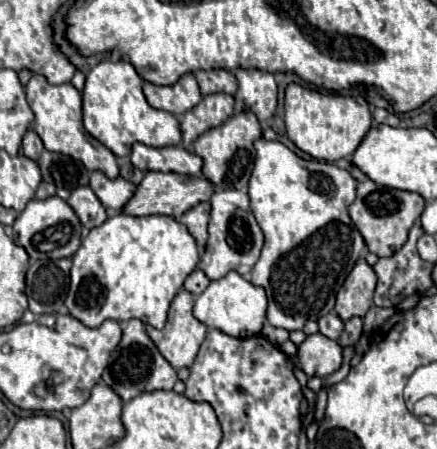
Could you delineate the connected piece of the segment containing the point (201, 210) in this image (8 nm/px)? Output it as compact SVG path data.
M199 202L197 206L193 206L191 210L187 210L187 212L181 216L181 224L185 224L187 230L189 230L189 234L197 240L199 250L205 248L209 212L211 212L211 204L209 204L209 202Z

